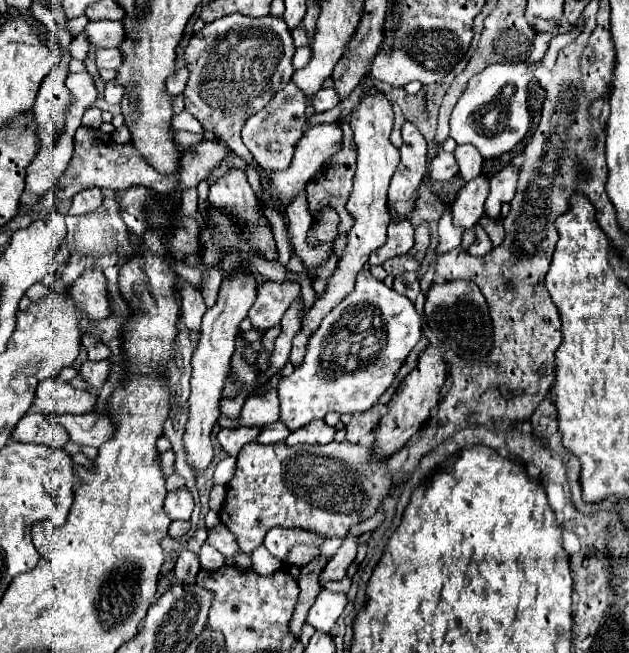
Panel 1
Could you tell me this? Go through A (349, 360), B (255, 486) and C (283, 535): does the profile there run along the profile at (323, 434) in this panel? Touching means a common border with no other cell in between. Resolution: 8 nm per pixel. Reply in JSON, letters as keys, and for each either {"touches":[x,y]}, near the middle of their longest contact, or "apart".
{"A":{"touches":[306,424]},"B":{"touches":[307,443]},"C":"apart"}

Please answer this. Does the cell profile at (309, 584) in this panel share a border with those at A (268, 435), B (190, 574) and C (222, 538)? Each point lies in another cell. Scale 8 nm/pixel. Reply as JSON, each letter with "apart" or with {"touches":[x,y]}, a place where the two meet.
{"A":"apart","B":"apart","C":"apart"}

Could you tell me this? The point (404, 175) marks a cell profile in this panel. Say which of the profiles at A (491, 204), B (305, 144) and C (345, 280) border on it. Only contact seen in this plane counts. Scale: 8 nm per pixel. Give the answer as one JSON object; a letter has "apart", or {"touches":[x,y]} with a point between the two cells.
{"A":"apart","B":"apart","C":{"touches":[389,184]}}

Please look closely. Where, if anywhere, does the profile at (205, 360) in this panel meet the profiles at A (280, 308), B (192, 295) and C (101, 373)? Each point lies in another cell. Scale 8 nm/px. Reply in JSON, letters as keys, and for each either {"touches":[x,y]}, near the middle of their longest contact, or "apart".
{"A":{"touches":[254,300]},"B":{"touches":[201,326]},"C":"apart"}

